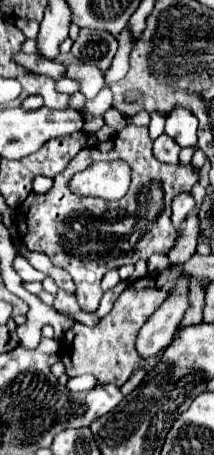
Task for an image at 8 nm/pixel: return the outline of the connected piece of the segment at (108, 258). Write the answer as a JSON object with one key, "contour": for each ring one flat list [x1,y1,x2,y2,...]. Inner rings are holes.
{"contour":[[126,125,124,131,120,131,116,135,114,149,110,153,100,153,96,147,82,149,68,163,68,167,54,177,54,185,48,193,30,195,26,199,26,203,18,205,18,229,20,229,22,243,26,245,28,251,46,253,54,261,54,265,60,265,62,269,66,269,72,275,72,281,76,285,76,299,78,299,82,311,94,313,103,296,103,290,100,286,104,273,112,267,118,267,118,261,112,255,114,251,124,255,124,263,136,263,138,259,148,259,152,253,168,253,174,247,176,229,172,227,172,221,170,221,170,203,172,203,174,195,186,193,186,191,190,193,190,189,196,181,198,181,198,171,194,171,190,165,168,165,168,163,160,163,154,157,152,141,148,137,146,127],[112,159,122,159,132,169,132,183,130,183,128,195,122,201,102,201,102,199,94,199,94,197,82,197,82,195,76,195,70,191,68,181,72,175,86,169,94,161,112,161]]}

